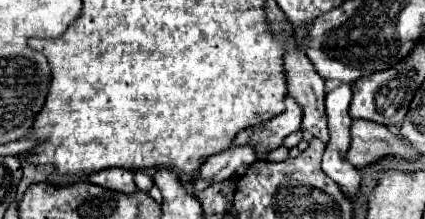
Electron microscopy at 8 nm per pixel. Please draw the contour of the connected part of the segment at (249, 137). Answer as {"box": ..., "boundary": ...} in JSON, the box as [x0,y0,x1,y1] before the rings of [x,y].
{"box":[233,96,303,158],"boundary":[[[293,96],[285,98],[285,112],[273,116],[271,120],[255,126],[255,128],[247,128],[243,132],[239,132],[239,136],[233,140],[235,146],[239,144],[253,144],[257,150],[259,158],[265,158],[269,150],[281,146],[281,140],[297,130],[301,130],[301,120],[303,120],[303,108],[299,106],[299,102]]]}

